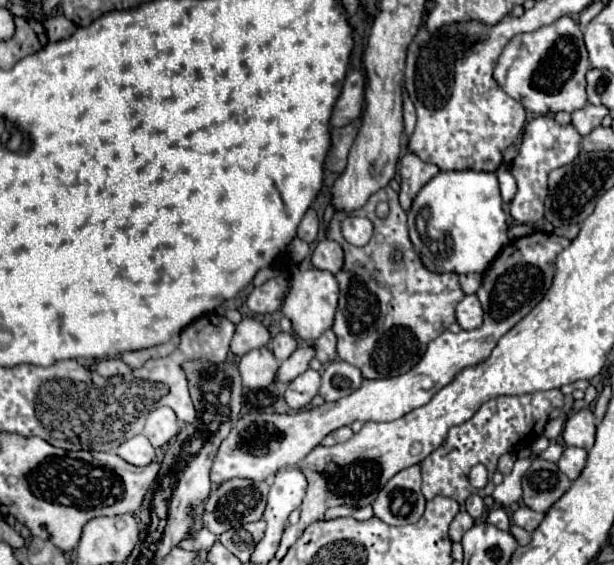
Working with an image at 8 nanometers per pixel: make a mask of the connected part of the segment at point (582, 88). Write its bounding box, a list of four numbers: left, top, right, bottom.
[494,16,590,114]

